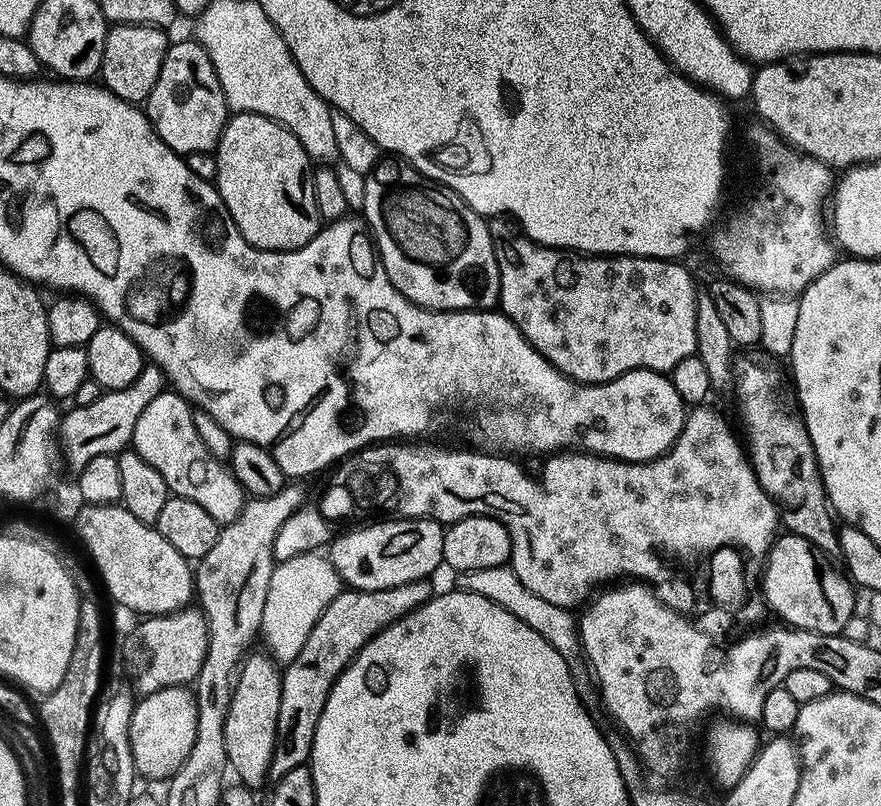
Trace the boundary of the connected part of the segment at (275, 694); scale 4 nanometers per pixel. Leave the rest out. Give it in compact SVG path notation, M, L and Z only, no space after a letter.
M267 654L249 655L240 665L240 674L236 678L236 685L230 698L230 710L226 714L226 758L228 767L234 773L235 779L253 790L259 789L260 783L268 780L268 767L274 754L276 745L276 727L278 726L278 706L280 705L280 677L281 669L275 660Z

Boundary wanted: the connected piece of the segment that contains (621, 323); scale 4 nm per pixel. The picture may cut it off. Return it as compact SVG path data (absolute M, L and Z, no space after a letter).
M500 218L494 224L494 243L496 246L496 261L500 271L499 311L511 318L514 326L528 341L552 363L564 376L577 380L580 384L605 384L627 372L645 368L651 372L671 373L687 356L696 355L695 344L695 306L698 286L692 281L692 276L676 260L652 260L649 256L589 256L578 252L565 252L558 248L547 248L545 244L536 244L523 234L511 236L513 225L507 219Z

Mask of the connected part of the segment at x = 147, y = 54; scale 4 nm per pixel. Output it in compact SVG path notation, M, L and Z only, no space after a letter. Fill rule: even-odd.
M118 24L109 27L106 46L103 47L103 62L98 73L104 87L131 104L139 105L147 101L148 92L158 78L158 70L162 70L166 51L164 36L161 29L142 24Z

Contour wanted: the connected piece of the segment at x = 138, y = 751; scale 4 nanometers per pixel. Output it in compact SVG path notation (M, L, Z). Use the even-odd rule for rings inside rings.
M188 686L164 688L143 697L133 707L132 721L130 722L130 750L134 754L134 766L141 777L148 780L167 781L186 762L190 754L190 746L194 746L194 738L198 730L198 710L193 689Z

